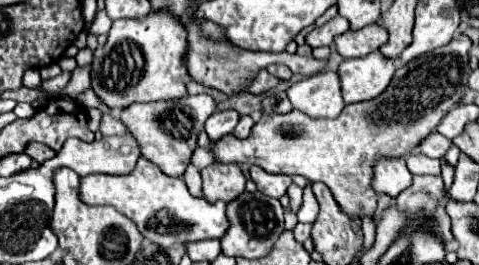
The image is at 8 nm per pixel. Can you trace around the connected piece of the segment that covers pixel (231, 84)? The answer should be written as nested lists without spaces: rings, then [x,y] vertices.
[[[185,20],[185,26],[187,26],[187,34],[189,34],[189,50],[187,50],[187,68],[189,68],[189,74],[193,80],[205,84],[205,86],[211,86],[211,88],[217,88],[225,94],[235,94],[235,92],[241,92],[245,90],[247,82],[251,82],[251,78],[265,66],[269,64],[285,64],[291,68],[293,74],[303,74],[303,76],[313,76],[317,72],[323,72],[325,66],[327,66],[327,60],[317,60],[313,56],[305,58],[305,56],[299,56],[299,54],[289,54],[289,52],[281,52],[281,54],[271,54],[271,52],[249,52],[249,50],[243,50],[243,48],[237,48],[237,46],[231,46],[231,44],[217,44],[217,42],[211,42],[209,38],[205,38],[197,24],[193,20]]]

